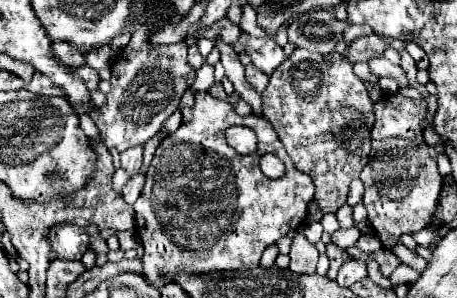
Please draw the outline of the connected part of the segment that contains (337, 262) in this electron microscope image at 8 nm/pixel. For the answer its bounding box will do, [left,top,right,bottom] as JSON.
[325,245,351,279]

